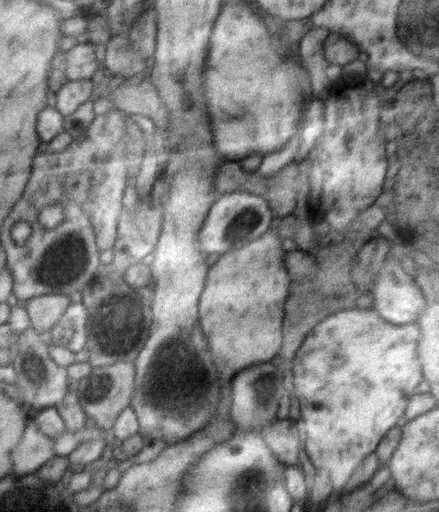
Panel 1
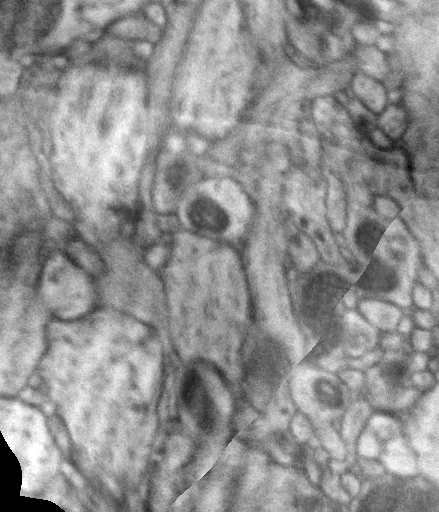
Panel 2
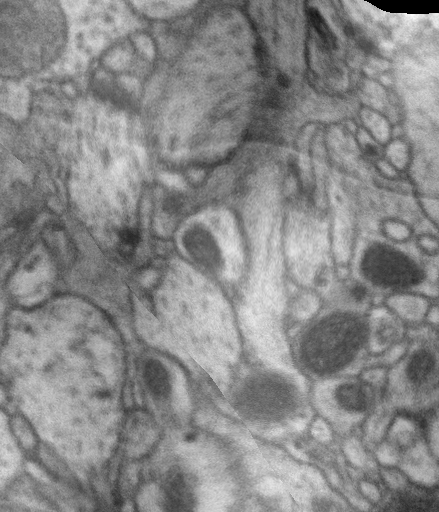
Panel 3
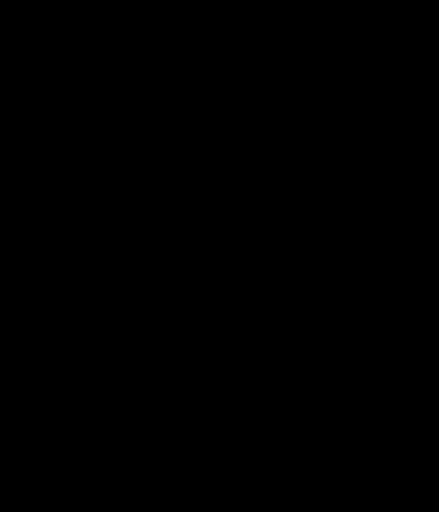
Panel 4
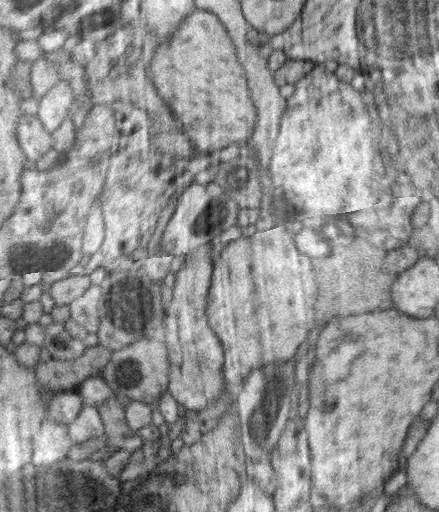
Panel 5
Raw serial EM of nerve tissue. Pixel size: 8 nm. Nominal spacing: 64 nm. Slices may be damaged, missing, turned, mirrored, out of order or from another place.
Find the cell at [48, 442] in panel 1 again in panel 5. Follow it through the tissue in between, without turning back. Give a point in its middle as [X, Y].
[52, 445]

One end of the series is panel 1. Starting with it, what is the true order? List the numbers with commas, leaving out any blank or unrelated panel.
1, 3, 2, 5

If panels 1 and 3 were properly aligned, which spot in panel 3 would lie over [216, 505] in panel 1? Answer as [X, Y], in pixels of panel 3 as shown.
[207, 486]

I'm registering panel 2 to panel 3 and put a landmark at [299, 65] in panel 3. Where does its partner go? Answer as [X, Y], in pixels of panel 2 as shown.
[278, 41]

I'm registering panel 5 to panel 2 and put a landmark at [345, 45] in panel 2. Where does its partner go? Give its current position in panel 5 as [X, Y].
[74, 52]

